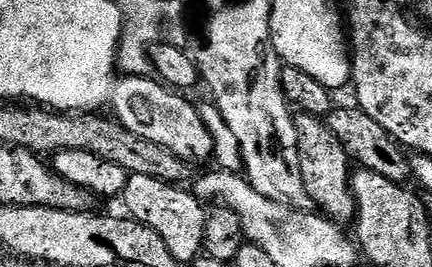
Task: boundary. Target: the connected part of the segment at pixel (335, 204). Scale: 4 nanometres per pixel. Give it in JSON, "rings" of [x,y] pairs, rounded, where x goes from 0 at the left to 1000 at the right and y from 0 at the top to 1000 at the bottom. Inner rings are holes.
{"rings":[[[688,419],[681,449],[690,506],[690,610],[699,622],[699,685],[715,757],[759,824],[789,850],[803,846],[803,828],[806,839],[822,831],[824,734],[815,712],[819,618],[801,551],[782,536],[782,506],[764,491],[752,442]]]}

